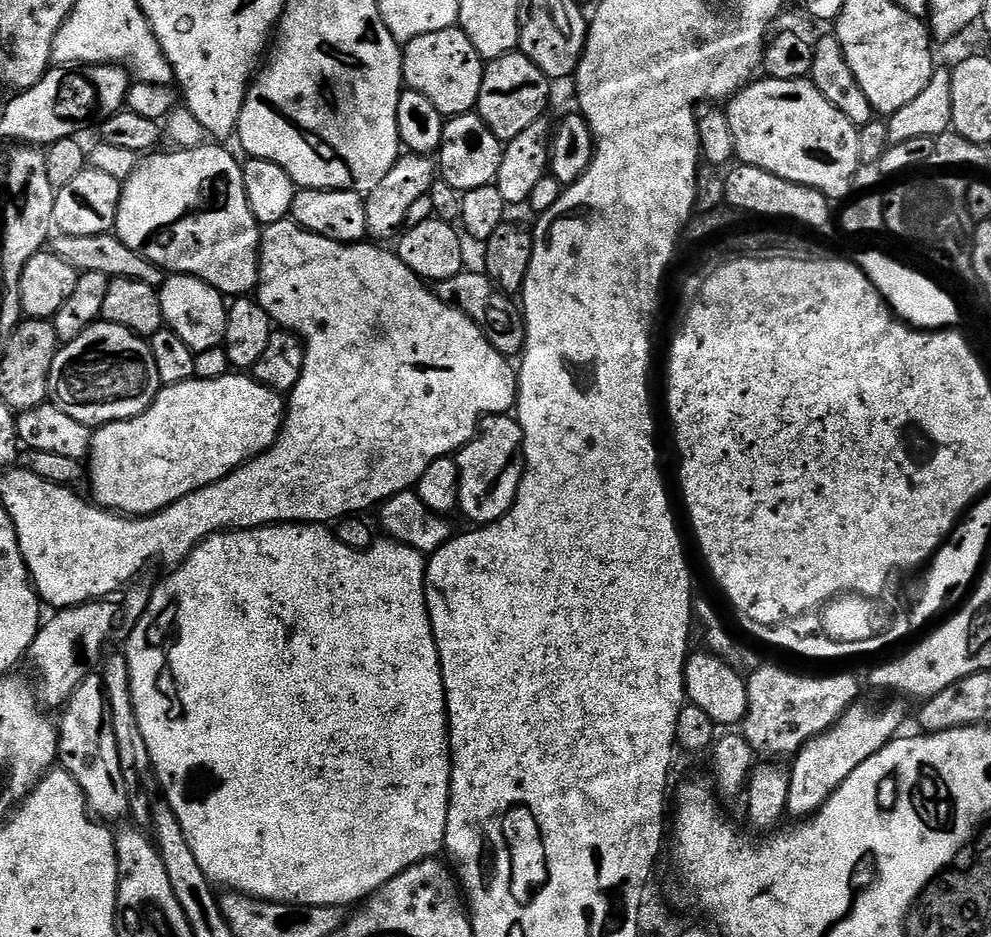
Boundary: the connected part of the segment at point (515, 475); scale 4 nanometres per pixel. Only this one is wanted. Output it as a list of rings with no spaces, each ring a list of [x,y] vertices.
[[[501,414],[483,417],[472,441],[455,453],[460,475],[458,508],[461,513],[464,511],[466,519],[473,520],[473,525],[492,524],[511,510],[520,489],[520,480],[524,477],[523,446],[524,435],[515,415]]]

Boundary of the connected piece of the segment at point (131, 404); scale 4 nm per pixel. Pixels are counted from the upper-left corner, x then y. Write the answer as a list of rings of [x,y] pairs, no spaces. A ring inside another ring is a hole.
[[[97,322],[78,334],[74,342],[63,345],[57,351],[50,366],[48,400],[56,404],[62,414],[70,414],[70,418],[89,426],[99,426],[129,420],[142,414],[152,405],[161,387],[158,369],[154,366],[154,354],[148,349],[148,340],[135,336],[133,332],[117,324]]]

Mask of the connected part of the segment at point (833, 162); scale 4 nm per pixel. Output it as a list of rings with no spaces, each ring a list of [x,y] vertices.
[[[753,79],[727,101],[726,111],[730,118],[730,134],[734,134],[735,159],[740,164],[761,168],[778,178],[789,180],[791,184],[815,188],[832,202],[842,199],[843,196],[853,195],[852,183],[856,180],[856,171],[861,171],[862,168],[858,158],[860,130],[852,125],[846,114],[838,114],[838,110],[834,110],[834,106],[830,106],[830,102],[826,102],[826,98],[818,94],[811,79]]]

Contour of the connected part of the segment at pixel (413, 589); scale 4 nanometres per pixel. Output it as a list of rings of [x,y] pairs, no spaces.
[[[270,524],[263,528],[229,530],[217,532],[215,536],[208,536],[181,564],[175,565],[169,571],[172,573],[157,588],[151,589],[146,610],[127,638],[126,655],[132,701],[138,718],[138,730],[142,730],[142,738],[146,738],[146,750],[150,750],[155,779],[160,779],[165,792],[163,795],[174,810],[174,814],[178,814],[178,822],[182,822],[186,842],[190,842],[190,850],[194,850],[194,858],[198,858],[198,866],[202,866],[202,870],[213,885],[246,896],[255,896],[258,900],[273,900],[279,904],[305,906],[334,906],[335,904],[349,906],[348,904],[353,904],[356,906],[367,900],[369,896],[373,896],[382,886],[386,886],[390,878],[402,874],[418,862],[441,855],[446,838],[448,795],[452,777],[452,749],[448,746],[448,703],[442,678],[442,666],[424,593],[425,553],[405,544],[397,544],[396,541],[387,538],[377,539],[369,548],[361,552],[350,550],[350,546],[342,546],[342,542],[336,540],[335,531],[328,529],[327,532],[326,529],[327,527],[319,524]]]

